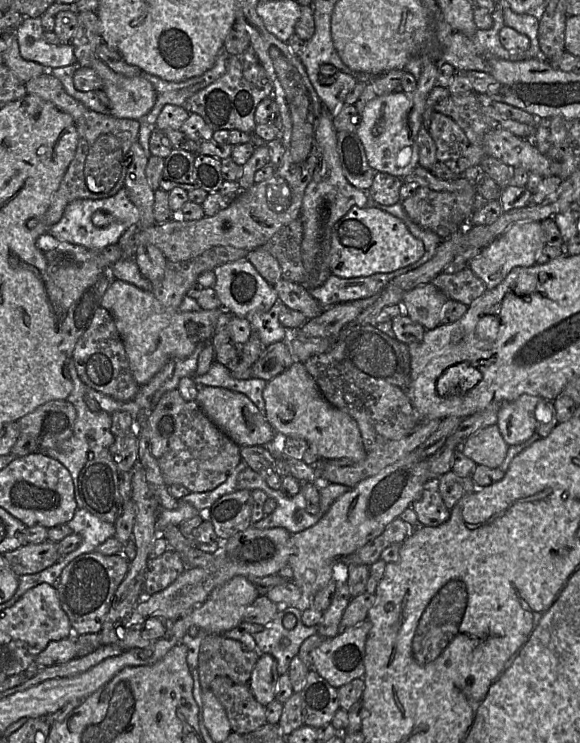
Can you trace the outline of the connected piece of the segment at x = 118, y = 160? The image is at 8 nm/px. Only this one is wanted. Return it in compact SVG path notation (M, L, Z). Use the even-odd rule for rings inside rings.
M50 71L32 78L25 83L28 94L34 94L53 103L61 111L72 116L78 132L78 145L75 156L52 197L51 203L41 222L51 227L63 216L66 206L77 199L100 200L112 197L125 185L129 166L129 152L138 141L141 120L117 118L111 114L101 114L85 107L70 96L61 81Z

